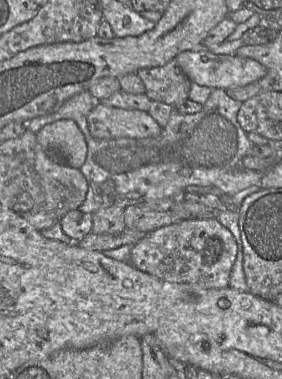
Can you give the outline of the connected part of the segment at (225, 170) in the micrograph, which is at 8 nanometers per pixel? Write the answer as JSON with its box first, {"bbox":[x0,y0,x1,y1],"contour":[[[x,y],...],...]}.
{"bbox":[26,89,265,214],"contour":[[[213,89],[200,112],[180,114],[173,109],[159,136],[96,139],[90,134],[87,117],[97,101],[84,91],[68,99],[56,112],[29,120],[26,129],[36,134],[45,125],[60,119],[76,122],[88,148],[86,160],[80,168],[88,182],[88,191],[79,210],[93,214],[101,208],[126,208],[163,198],[180,199],[186,187],[193,185],[215,186],[230,196],[260,185],[265,172],[242,166],[242,159],[250,155],[254,145],[237,121],[242,103],[230,98],[224,89]]]}

